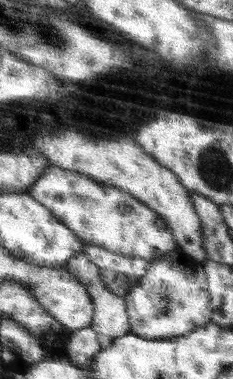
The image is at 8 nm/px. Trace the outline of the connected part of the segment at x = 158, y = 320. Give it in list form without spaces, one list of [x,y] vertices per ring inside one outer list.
[[[179,248],[163,258],[150,261],[138,284],[123,297],[131,332],[148,339],[184,336],[213,321],[213,307],[203,262],[195,262]]]

